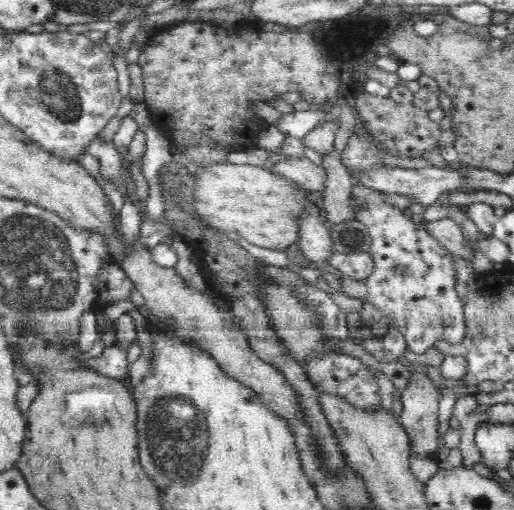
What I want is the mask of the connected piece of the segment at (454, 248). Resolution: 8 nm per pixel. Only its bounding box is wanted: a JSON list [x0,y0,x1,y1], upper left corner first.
[425,218,473,261]

